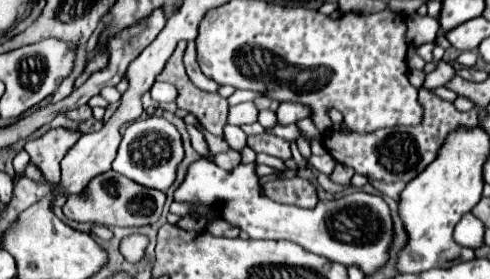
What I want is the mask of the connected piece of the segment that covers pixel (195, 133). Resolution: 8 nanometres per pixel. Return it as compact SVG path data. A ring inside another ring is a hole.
M187 124L191 145L201 156L208 156L208 145L203 135L192 125Z

